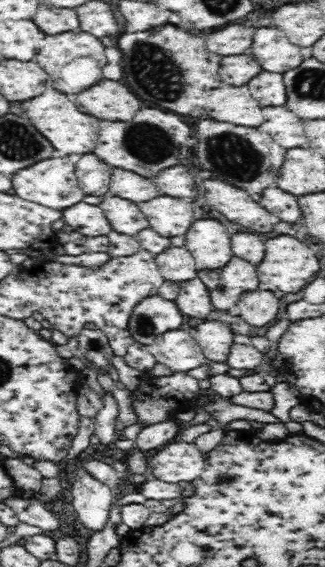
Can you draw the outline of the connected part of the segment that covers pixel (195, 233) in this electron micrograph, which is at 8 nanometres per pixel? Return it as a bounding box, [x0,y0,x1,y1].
[183,220,233,271]

